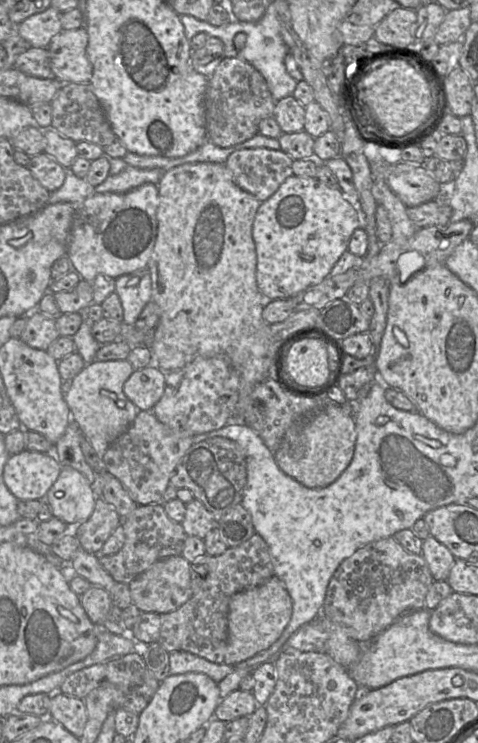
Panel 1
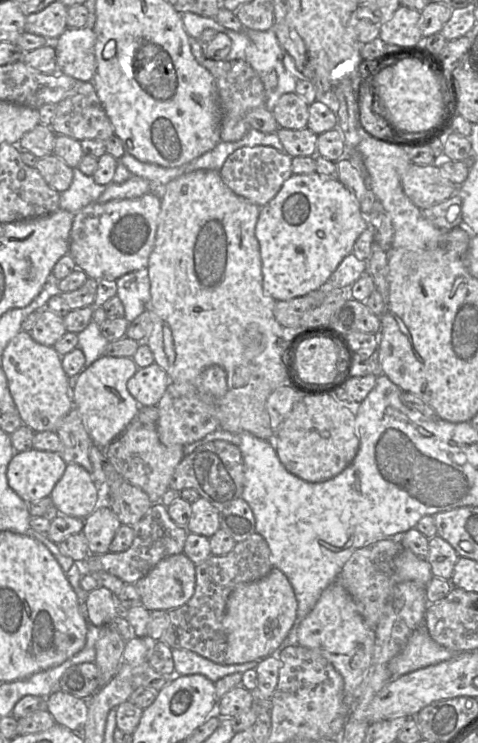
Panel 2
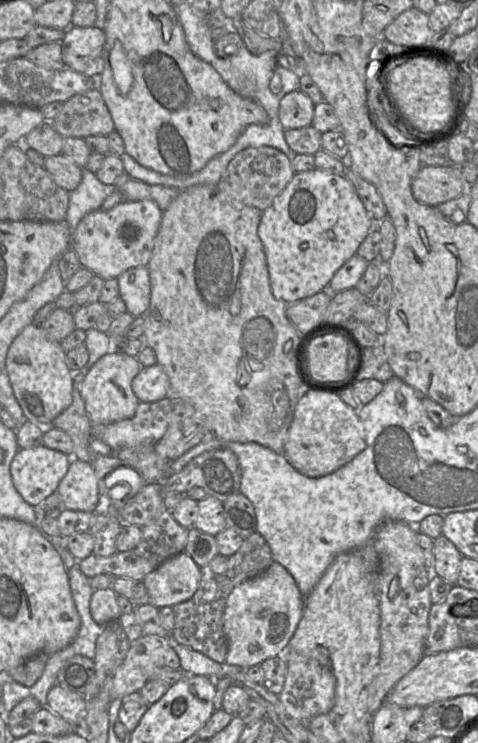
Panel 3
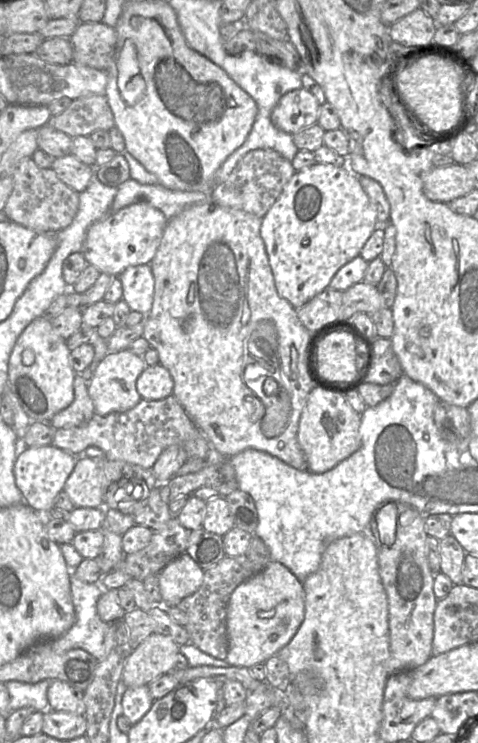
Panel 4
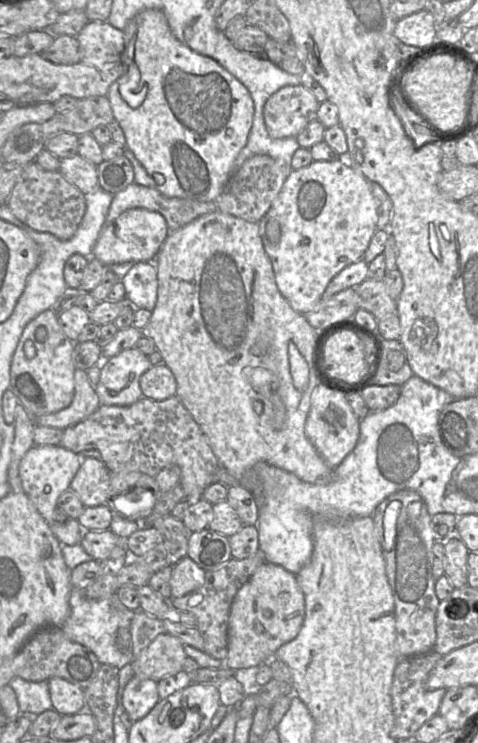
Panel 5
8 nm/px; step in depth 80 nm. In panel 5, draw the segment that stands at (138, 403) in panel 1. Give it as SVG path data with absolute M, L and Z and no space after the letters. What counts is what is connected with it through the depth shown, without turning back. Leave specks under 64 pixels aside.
M165 364L152 365L139 380L142 396L165 400L176 394L176 379Z

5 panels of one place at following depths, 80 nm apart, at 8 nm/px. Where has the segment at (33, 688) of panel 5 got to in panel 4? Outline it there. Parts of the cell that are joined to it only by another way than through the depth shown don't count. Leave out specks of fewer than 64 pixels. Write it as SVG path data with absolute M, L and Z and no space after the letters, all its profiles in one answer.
M45 679L40 682L29 684L19 681L9 681L7 687L10 702L9 711L30 707L34 711L46 711L49 708L47 690L53 680Z

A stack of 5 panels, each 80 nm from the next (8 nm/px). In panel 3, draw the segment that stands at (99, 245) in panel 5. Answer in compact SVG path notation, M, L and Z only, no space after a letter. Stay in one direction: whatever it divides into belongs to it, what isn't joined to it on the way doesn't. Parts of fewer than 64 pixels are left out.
M150 200L122 201L110 210L101 209L86 214L72 233L71 249L77 254L82 267L89 269L104 281L118 278L124 271L147 267L154 248L154 239L160 228L163 211Z

